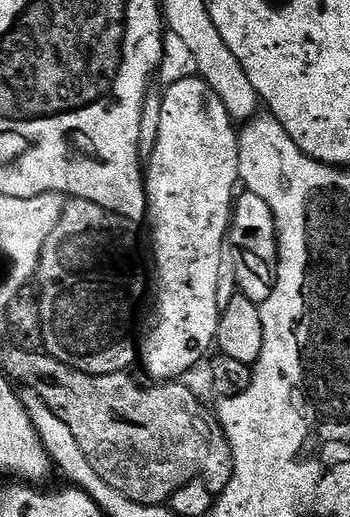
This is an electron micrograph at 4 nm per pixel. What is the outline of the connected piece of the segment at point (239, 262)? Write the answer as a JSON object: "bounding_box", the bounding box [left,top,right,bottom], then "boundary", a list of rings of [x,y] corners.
{"bounding_box":[227,191,277,305],"boundary":[[[245,191],[238,194],[231,216],[227,241],[234,249],[236,272],[240,294],[260,305],[271,297],[277,283],[277,226],[273,211],[267,209],[267,201]]]}

